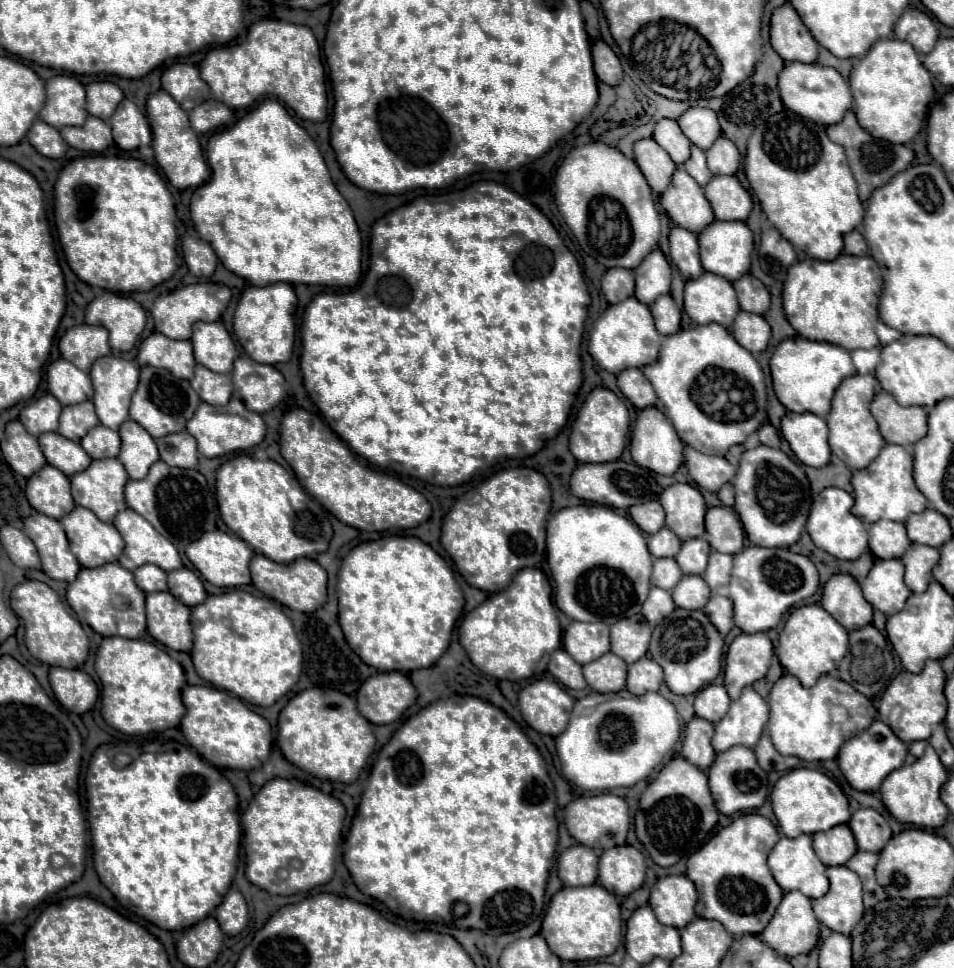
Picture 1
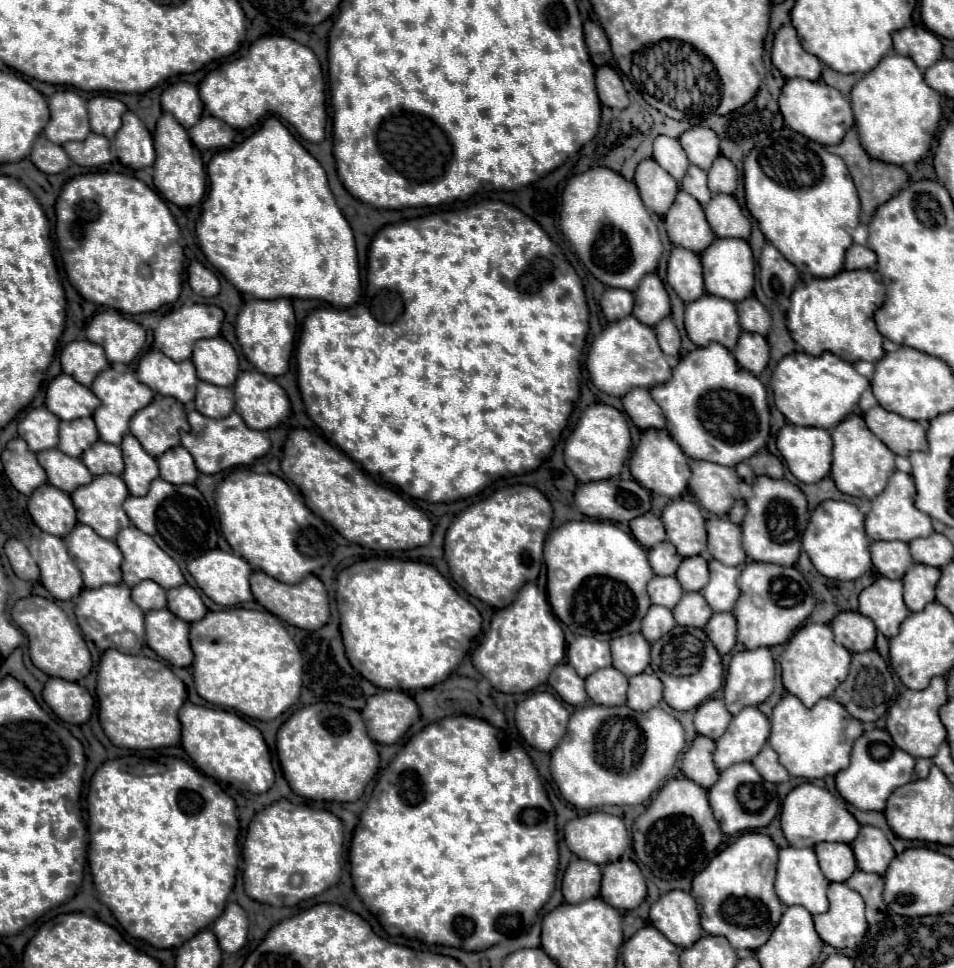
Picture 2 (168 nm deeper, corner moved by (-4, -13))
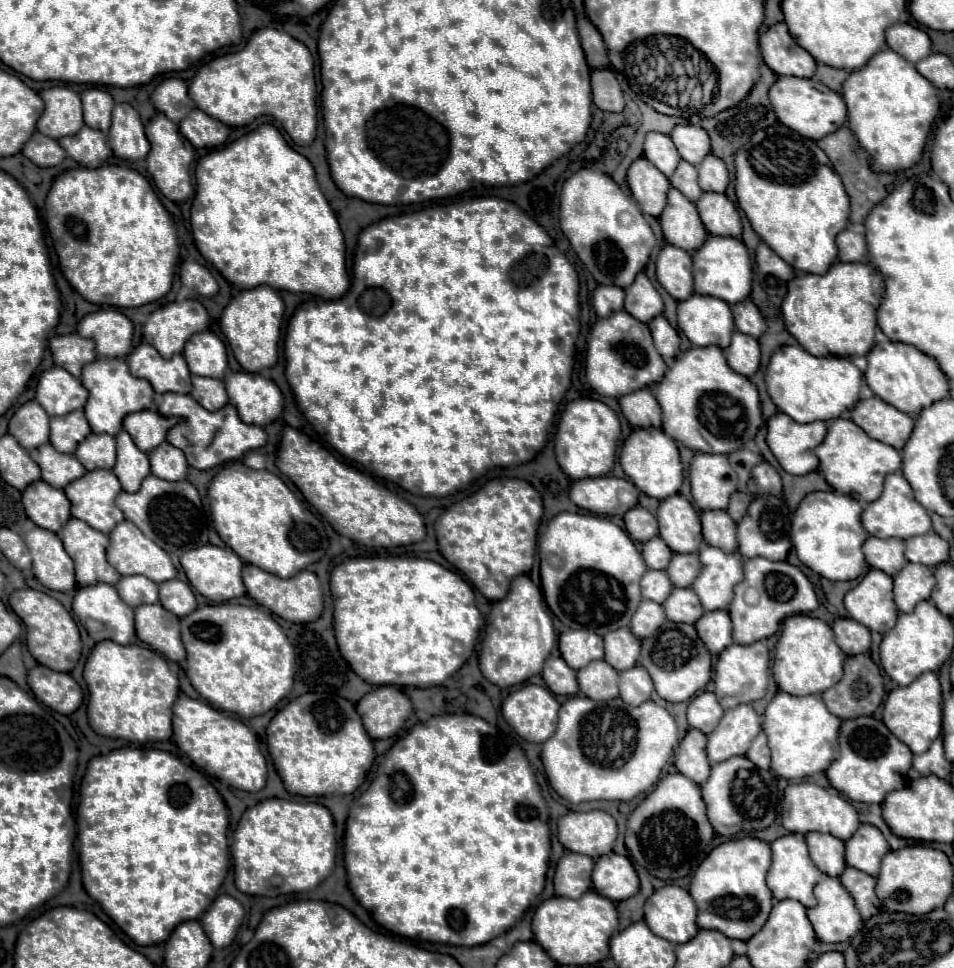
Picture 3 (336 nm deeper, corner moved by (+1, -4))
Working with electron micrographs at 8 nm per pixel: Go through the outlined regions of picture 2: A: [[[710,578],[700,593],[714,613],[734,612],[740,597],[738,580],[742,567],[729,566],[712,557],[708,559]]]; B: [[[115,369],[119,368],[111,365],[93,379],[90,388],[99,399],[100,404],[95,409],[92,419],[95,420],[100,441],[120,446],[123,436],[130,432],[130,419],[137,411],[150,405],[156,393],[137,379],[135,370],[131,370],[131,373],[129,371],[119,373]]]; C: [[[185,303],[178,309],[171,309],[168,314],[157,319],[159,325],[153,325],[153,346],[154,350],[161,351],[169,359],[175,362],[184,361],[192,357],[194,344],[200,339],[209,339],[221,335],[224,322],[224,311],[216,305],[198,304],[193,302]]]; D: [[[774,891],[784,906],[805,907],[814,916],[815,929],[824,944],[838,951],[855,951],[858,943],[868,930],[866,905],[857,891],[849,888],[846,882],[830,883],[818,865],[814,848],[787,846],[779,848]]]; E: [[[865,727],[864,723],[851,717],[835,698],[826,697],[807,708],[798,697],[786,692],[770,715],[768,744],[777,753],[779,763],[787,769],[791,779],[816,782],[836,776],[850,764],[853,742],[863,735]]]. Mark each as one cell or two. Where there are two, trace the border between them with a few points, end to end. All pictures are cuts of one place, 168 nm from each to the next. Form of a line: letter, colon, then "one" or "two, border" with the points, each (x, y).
A: one
B: one
C: one
D: two, border (830, 883), (826, 890), (828, 909), (814, 916)
E: one

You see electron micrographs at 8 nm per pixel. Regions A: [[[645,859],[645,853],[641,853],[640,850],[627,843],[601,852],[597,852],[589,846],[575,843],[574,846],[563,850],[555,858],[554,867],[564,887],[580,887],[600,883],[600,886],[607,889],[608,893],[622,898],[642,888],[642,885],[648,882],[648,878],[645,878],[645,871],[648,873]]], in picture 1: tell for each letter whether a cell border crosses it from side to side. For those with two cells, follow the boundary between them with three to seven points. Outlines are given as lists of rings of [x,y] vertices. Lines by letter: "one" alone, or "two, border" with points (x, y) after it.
A: two, border (599, 852), (597, 860), (598, 882)

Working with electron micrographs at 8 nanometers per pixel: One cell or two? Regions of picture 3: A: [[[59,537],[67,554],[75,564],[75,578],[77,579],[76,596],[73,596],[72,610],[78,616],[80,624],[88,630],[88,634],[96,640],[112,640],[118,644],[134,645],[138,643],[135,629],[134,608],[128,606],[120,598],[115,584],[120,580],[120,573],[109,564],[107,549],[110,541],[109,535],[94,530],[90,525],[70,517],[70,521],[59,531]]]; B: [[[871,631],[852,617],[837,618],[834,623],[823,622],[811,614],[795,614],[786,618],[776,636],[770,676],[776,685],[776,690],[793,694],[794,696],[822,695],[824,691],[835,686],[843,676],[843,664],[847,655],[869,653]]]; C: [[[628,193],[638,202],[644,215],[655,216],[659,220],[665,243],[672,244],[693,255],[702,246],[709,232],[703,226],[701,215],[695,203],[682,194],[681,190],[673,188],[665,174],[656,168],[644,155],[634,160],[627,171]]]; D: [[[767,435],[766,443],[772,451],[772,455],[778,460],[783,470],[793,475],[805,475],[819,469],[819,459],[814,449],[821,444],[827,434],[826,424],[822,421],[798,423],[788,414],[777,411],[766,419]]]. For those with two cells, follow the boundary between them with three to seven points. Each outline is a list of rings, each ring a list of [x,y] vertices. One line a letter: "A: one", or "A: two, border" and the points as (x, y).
A: two, border (114, 585), (106, 581), (97, 581), (90, 585), (77, 587)
B: two, border (830, 624), (833, 631), (833, 640), (846, 655)
C: two, border (671, 187), (666, 194), (666, 203), (657, 218)
D: one

